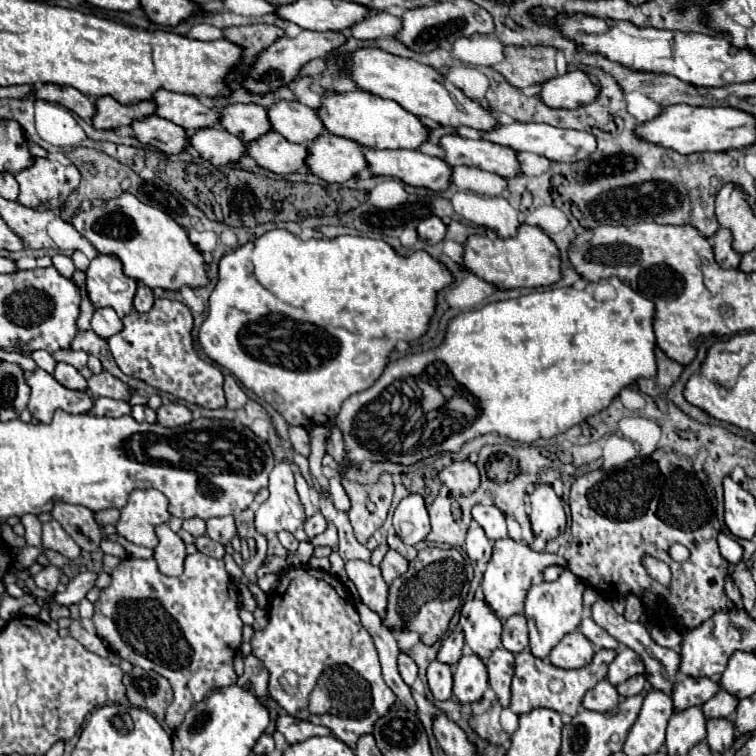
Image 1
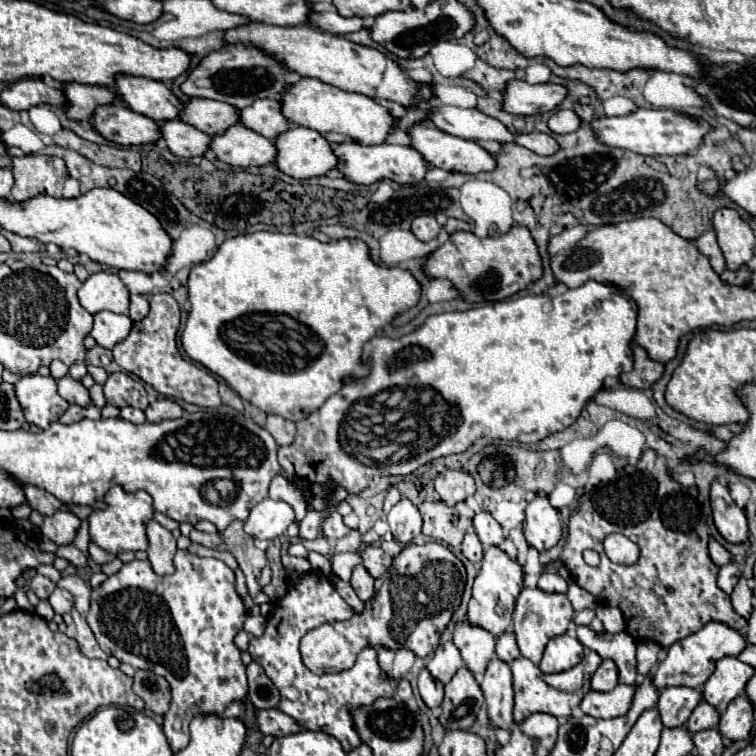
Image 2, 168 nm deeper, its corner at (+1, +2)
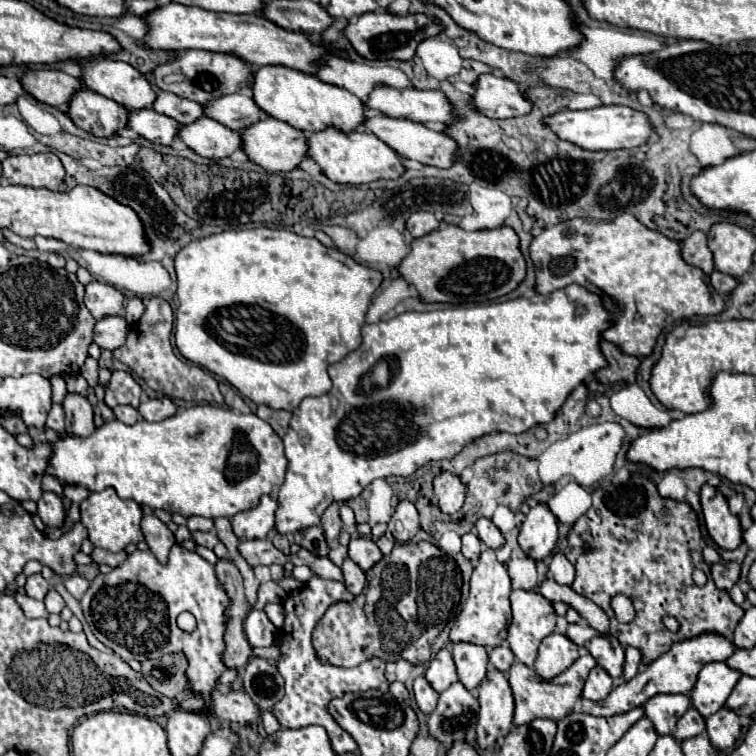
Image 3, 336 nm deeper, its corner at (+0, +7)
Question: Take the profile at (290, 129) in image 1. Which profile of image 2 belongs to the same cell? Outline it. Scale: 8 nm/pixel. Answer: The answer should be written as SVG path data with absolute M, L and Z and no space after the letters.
M259 100L251 106L239 110L239 122L247 126L249 130L273 140L285 130L289 130L287 118L281 114L281 102L279 100Z

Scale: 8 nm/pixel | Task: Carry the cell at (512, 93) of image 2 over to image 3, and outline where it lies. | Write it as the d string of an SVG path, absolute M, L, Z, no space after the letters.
M486 73L478 77L474 87L476 91L472 93L472 101L486 117L508 119L532 111L532 101L508 77Z

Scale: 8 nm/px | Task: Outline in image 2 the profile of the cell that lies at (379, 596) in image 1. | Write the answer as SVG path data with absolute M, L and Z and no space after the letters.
M357 564L357 566L353 568L353 574L351 574L351 586L353 586L355 594L357 594L363 602L371 600L371 596L375 594L375 590L373 590L373 578L369 576L369 572L367 572L361 564Z

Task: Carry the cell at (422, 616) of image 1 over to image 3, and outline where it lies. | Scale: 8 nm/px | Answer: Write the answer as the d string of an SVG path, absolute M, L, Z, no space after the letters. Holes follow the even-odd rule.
M430 541L422 543L396 543L392 553L366 571L368 585L348 605L332 605L312 631L312 645L322 663L336 667L356 667L370 657L384 661L398 661L400 657L410 663L428 663L432 641L440 635L446 623L456 615L460 605L462 573L456 561ZM380 587L382 601L374 613L366 611L368 591Z

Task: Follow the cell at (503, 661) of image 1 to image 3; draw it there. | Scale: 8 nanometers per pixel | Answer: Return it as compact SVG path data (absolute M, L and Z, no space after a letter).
M490 667L482 683L478 685L478 745L492 747L498 737L508 735L512 729L512 715L514 715L514 697L506 673Z

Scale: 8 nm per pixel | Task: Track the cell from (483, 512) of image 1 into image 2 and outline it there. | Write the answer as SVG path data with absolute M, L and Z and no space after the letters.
M489 512L475 514L473 524L475 524L475 532L477 532L481 544L487 544L487 546L501 546L503 544L503 540L505 540L503 528Z

